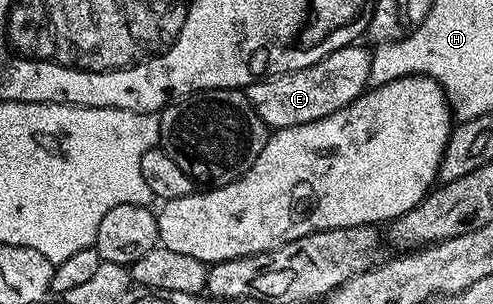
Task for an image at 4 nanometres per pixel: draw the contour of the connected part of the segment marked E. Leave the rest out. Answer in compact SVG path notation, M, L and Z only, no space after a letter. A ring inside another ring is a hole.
M346 43L310 67L266 77L247 86L248 101L256 114L268 124L269 130L314 123L314 119L322 119L344 109L369 88L371 63L372 55L367 48L364 50L360 45Z

